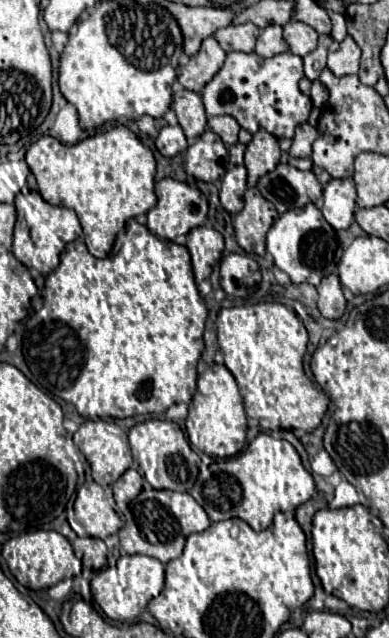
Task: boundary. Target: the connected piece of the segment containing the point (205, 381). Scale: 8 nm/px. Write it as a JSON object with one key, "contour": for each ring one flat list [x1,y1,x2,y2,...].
{"contour":[[211,365,203,375,199,375,197,391,193,395,193,401,189,403,185,427,189,443,211,457,233,457,245,447,247,417,243,409,243,399,235,377,225,365]]}

